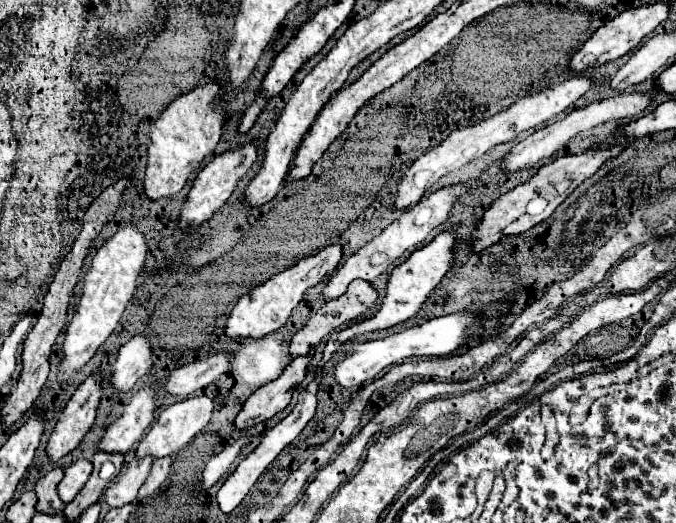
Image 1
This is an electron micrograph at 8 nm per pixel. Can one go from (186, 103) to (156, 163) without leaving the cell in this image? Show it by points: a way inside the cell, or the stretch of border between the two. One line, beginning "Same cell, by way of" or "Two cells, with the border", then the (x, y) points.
Same cell, by way of (168, 130)

